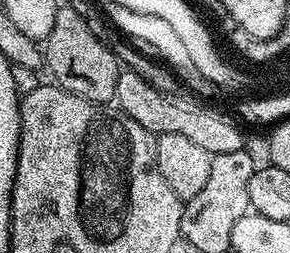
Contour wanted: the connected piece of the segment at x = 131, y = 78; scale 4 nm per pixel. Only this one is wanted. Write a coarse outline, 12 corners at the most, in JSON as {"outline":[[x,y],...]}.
{"outline":[[122,69],[120,113],[212,155],[246,149],[232,113]]}

